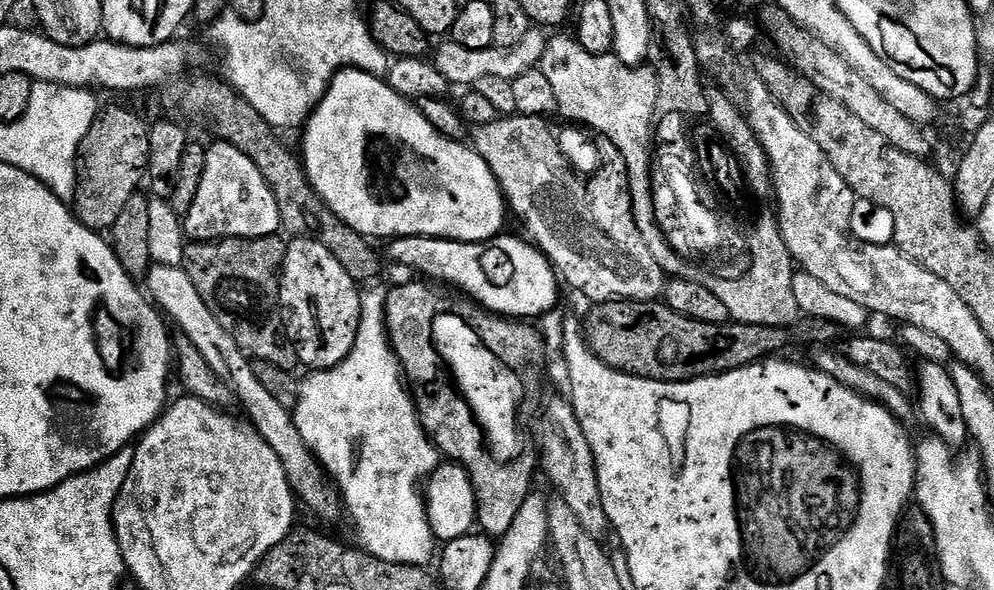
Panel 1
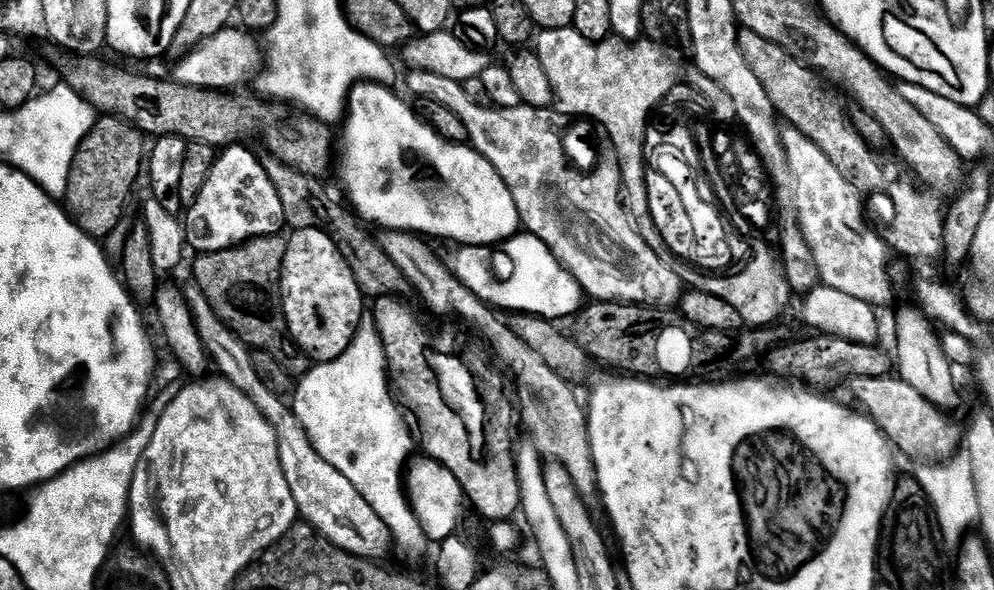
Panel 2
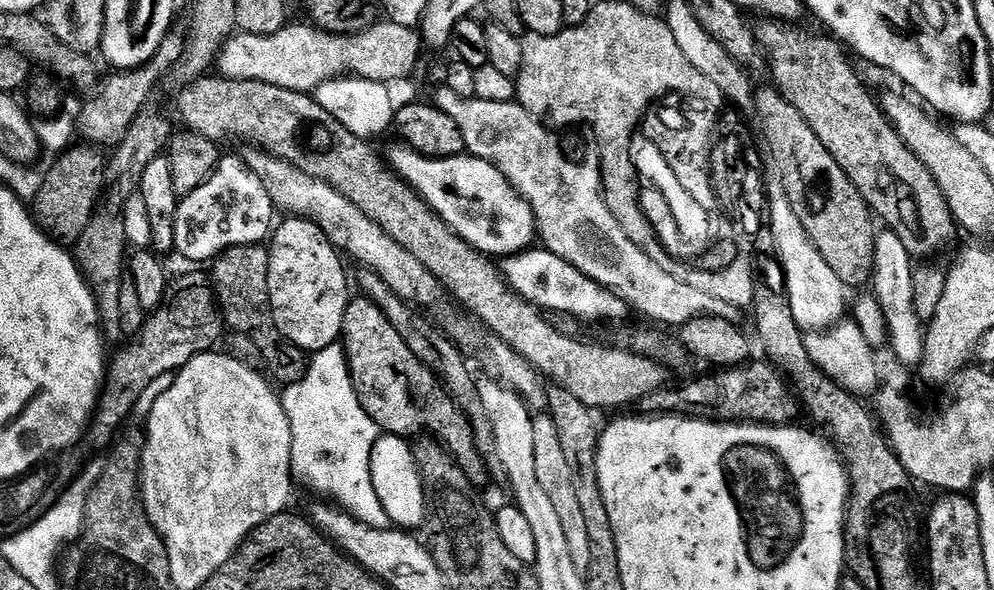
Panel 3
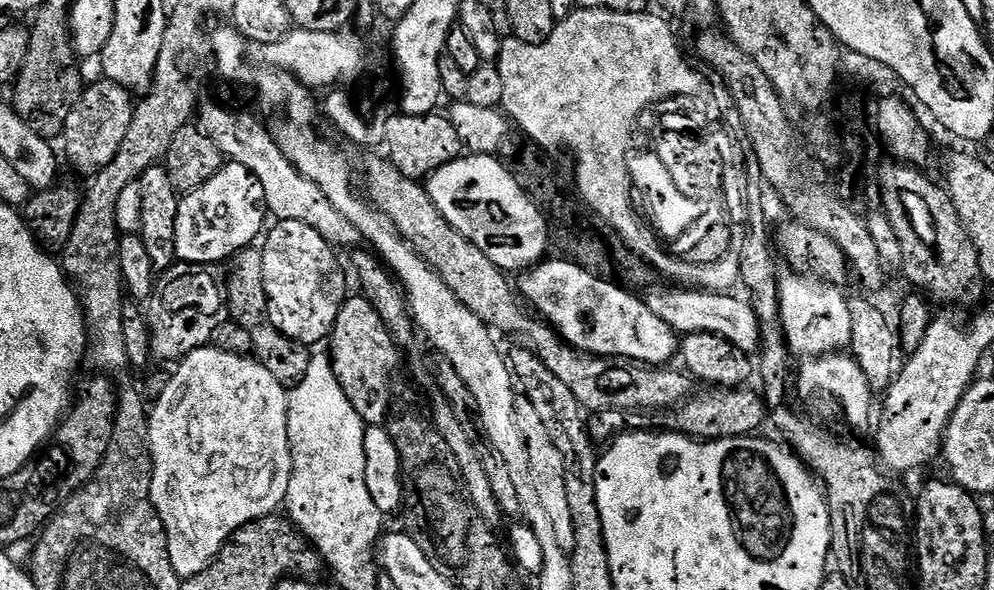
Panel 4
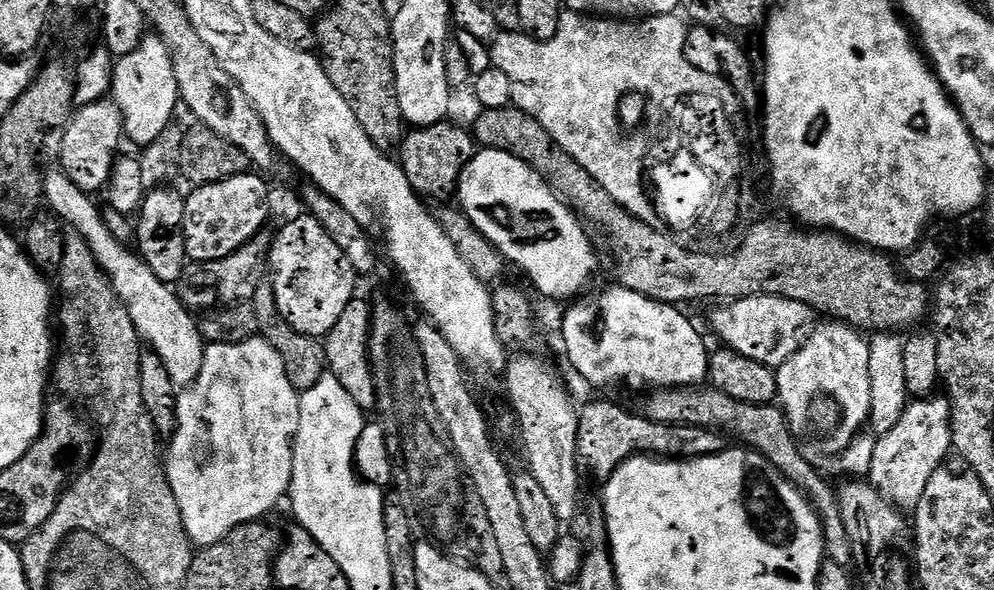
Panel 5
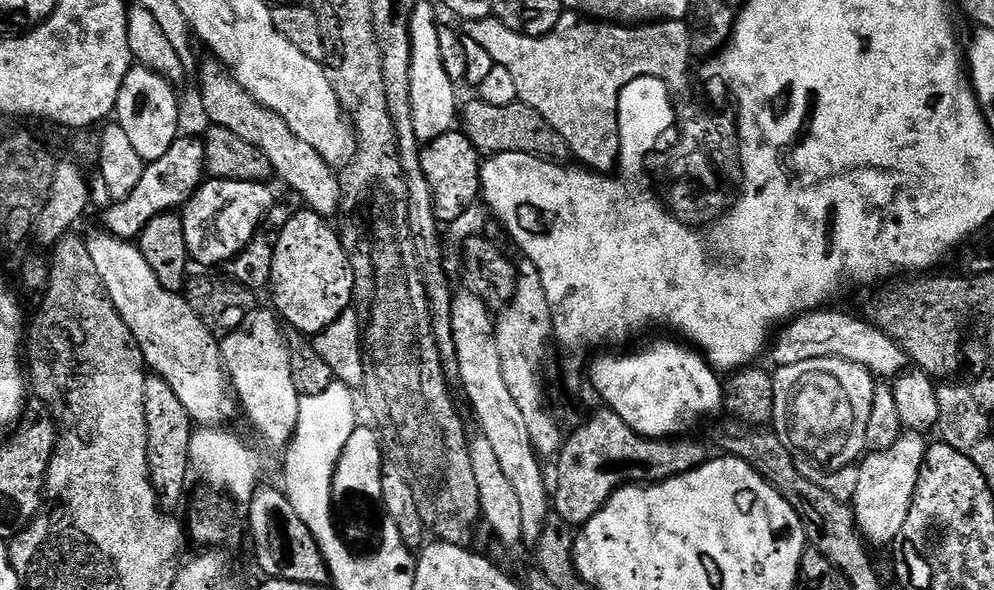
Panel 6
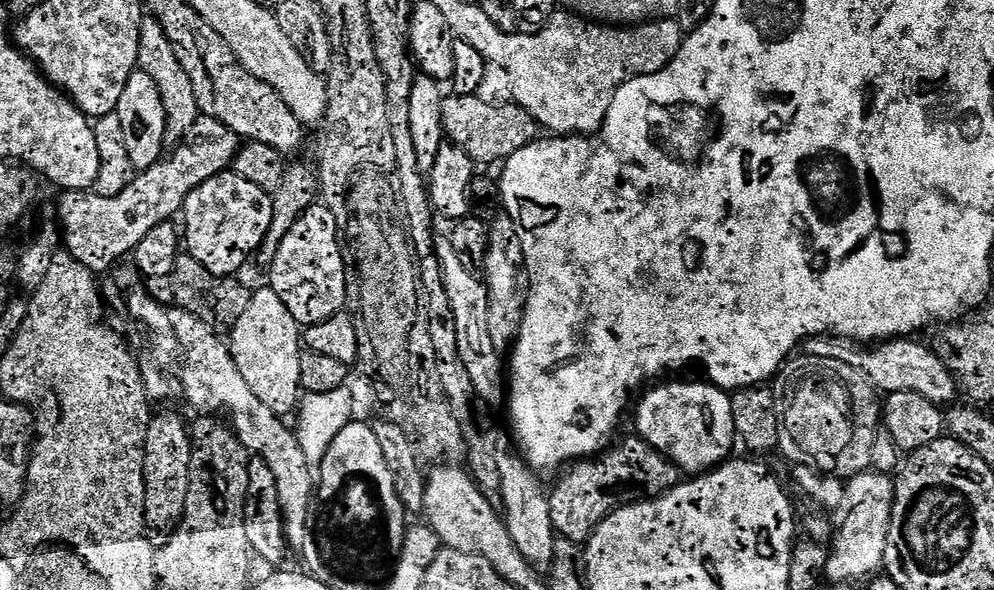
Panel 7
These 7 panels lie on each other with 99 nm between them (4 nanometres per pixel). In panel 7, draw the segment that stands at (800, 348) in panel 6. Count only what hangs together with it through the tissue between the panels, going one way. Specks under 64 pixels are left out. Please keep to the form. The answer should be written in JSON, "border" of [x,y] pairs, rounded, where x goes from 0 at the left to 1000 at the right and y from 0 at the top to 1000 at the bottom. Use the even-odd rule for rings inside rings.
{"border":[[[819,569],[816,576],[808,578],[807,590],[819,607],[851,614],[851,620],[867,632],[882,666],[919,664],[947,688],[961,686],[962,664],[964,671],[961,637],[933,581],[925,583],[924,578],[922,573],[898,573],[880,586],[864,590],[858,578],[846,576],[843,569]]]}

